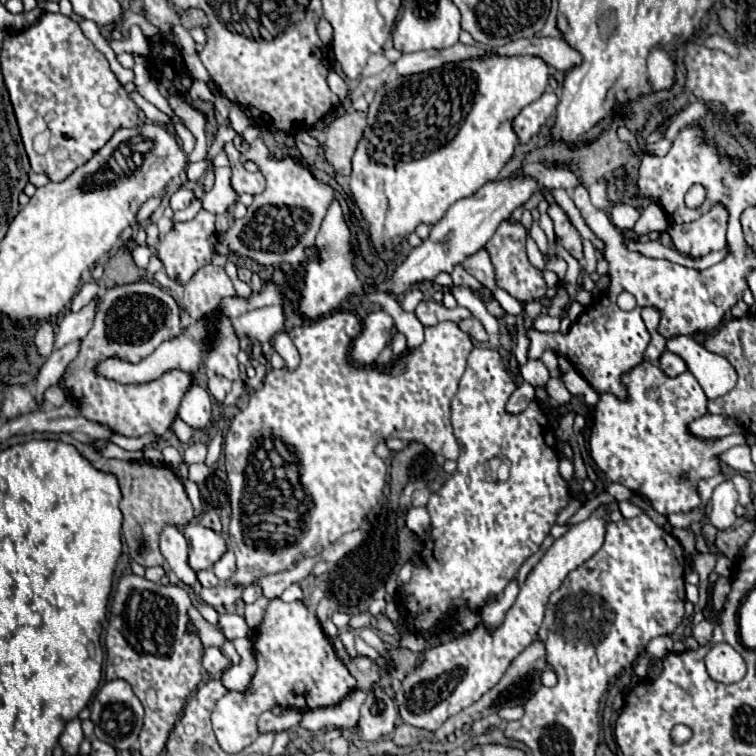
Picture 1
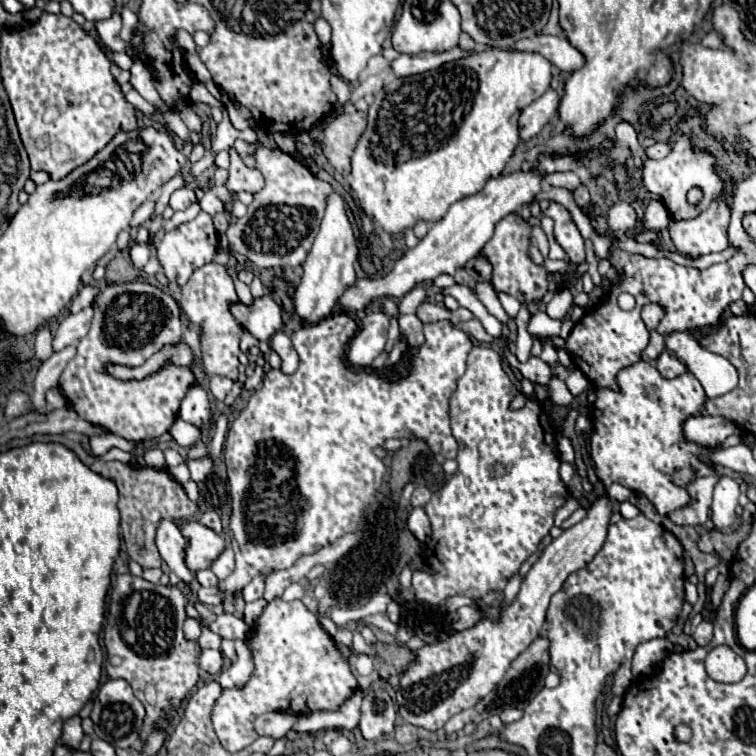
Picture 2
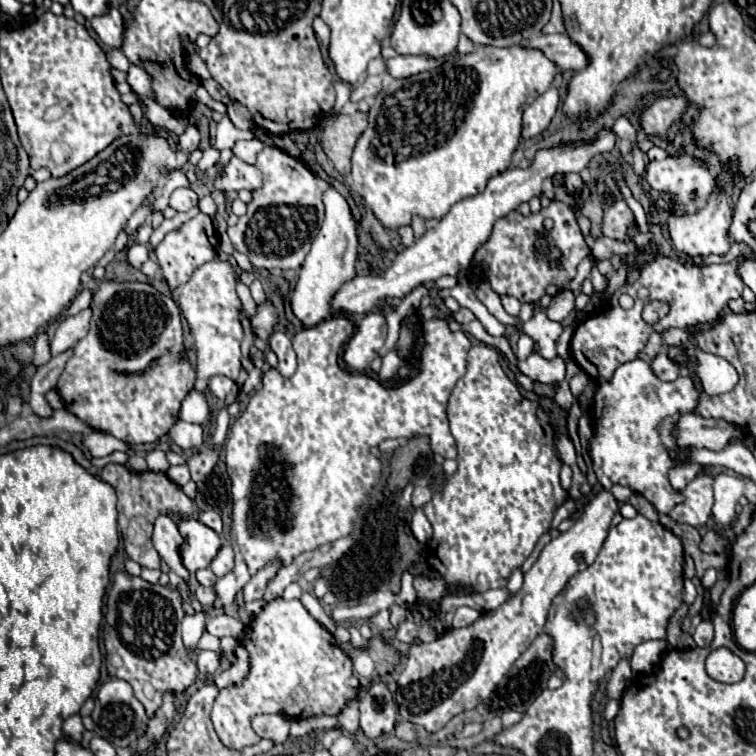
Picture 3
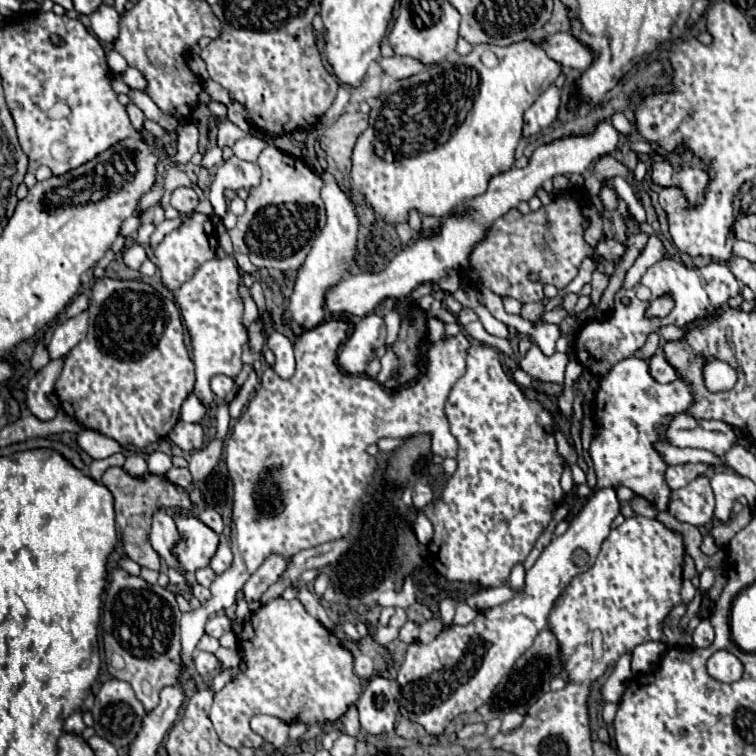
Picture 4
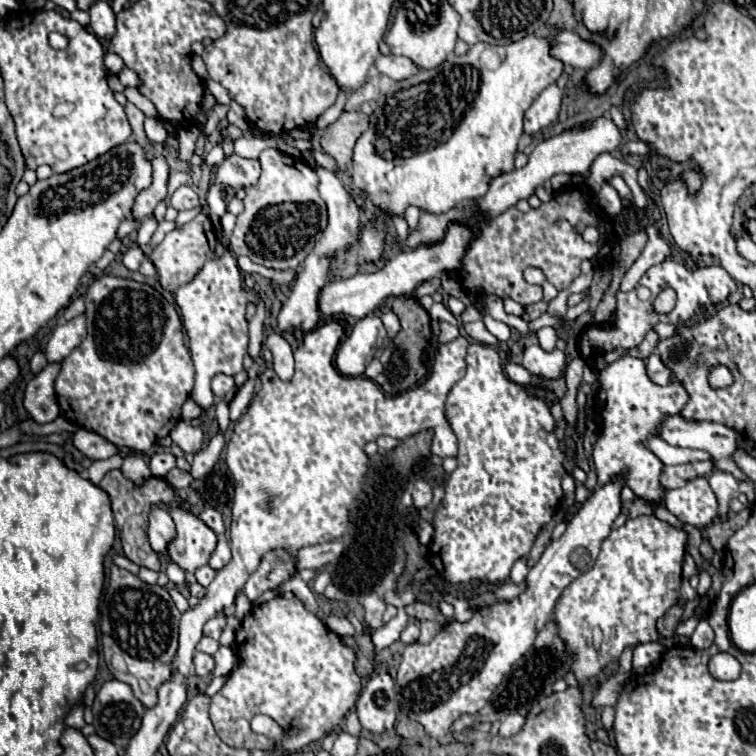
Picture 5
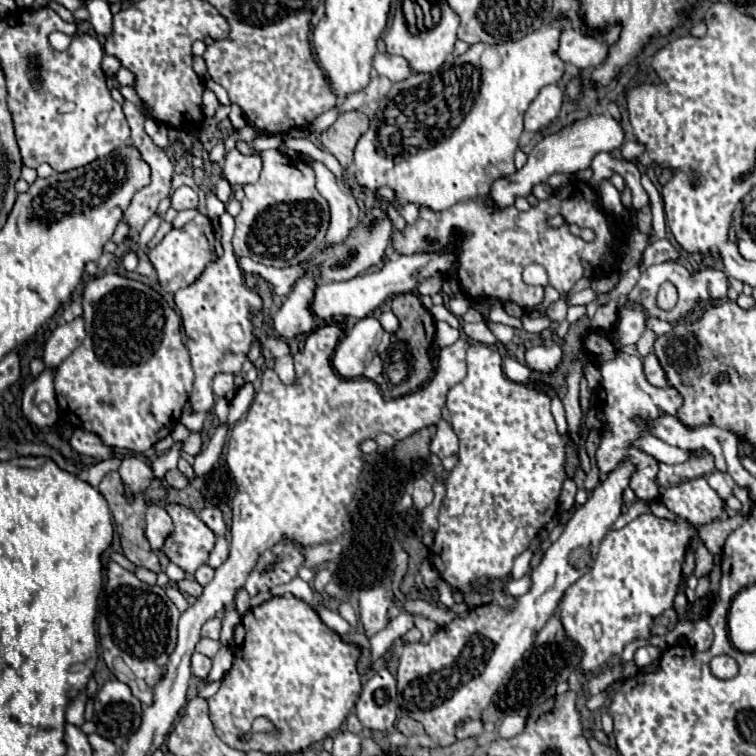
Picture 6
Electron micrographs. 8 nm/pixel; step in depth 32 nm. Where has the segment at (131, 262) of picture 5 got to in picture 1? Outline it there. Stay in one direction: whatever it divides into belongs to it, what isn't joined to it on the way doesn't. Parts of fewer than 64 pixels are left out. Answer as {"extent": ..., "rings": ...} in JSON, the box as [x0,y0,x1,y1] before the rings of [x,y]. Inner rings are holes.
{"extent":[132,246,152,268],"rings":[[[134,246],[132,248],[132,258],[134,258],[134,262],[136,262],[138,268],[146,268],[150,256],[152,256],[152,252],[150,252],[148,246]]]}

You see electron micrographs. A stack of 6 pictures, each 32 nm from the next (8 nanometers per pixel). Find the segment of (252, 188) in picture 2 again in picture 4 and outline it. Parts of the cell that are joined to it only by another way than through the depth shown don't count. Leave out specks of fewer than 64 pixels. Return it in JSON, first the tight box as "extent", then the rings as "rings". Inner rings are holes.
{"extent":[208,156,260,218],"rings":[[[236,156],[228,158],[216,172],[214,182],[210,186],[208,200],[214,208],[214,218],[224,217],[227,212],[224,192],[238,188],[252,188],[260,182],[260,166],[256,162],[246,162]]]}

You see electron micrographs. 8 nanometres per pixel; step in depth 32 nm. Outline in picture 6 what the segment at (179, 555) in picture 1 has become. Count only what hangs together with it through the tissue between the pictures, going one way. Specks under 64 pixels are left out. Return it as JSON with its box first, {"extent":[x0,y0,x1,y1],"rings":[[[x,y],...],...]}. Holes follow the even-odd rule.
{"extent":[146,502,172,548],"rings":[[[152,502],[146,508],[146,538],[152,548],[162,548],[164,536],[172,530],[172,520],[160,502]]]}

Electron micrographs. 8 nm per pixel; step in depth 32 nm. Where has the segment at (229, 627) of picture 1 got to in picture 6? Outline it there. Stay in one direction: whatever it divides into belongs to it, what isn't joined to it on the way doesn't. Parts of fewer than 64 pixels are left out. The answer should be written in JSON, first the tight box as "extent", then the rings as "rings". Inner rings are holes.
{"extent":[200,618,220,640],"rings":[[[210,618],[210,620],[202,626],[200,636],[202,636],[202,638],[214,638],[214,640],[218,640],[218,636],[220,636],[220,620],[218,620],[218,618]]]}

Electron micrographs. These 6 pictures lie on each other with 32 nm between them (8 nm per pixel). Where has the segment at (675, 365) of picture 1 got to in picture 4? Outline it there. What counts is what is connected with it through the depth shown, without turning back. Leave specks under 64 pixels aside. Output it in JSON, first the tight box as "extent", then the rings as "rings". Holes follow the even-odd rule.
{"extent":[648,350,678,384],"rings":[[[660,350],[648,360],[648,366],[650,366],[650,376],[660,384],[668,384],[678,378],[676,372],[672,372],[672,366],[664,360],[664,356],[660,356]]]}

